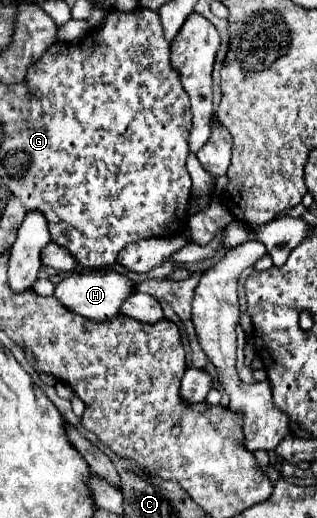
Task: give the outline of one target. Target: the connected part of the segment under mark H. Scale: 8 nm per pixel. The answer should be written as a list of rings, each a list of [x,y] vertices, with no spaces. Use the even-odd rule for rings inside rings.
[[[91,270],[73,274],[61,280],[55,288],[55,296],[59,302],[63,302],[63,306],[89,320],[111,320],[119,316],[119,306],[123,306],[123,298],[129,298],[129,294],[135,294],[135,284],[125,274],[115,270]]]

